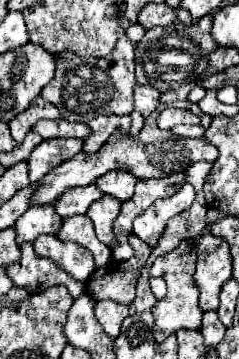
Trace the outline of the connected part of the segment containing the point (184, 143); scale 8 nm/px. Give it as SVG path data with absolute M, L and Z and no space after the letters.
M159 103L156 111L146 119L144 129L138 133L138 137L132 137L132 135L122 133L122 131L114 131L110 135L110 139L104 143L102 151L98 151L94 155L90 155L86 151L80 151L74 159L58 165L54 171L50 171L48 175L44 175L40 179L40 189L32 195L32 205L54 203L58 199L58 195L62 195L64 189L90 185L100 175L104 175L104 173L108 173L112 169L130 171L138 179L152 179L152 177L166 177L170 173L183 172L192 163L196 163L196 161L214 161L214 159L218 159L218 149L212 143L208 143L206 139L176 137L170 131L160 131L158 129L156 117L158 117L158 113L168 106L167 104Z

